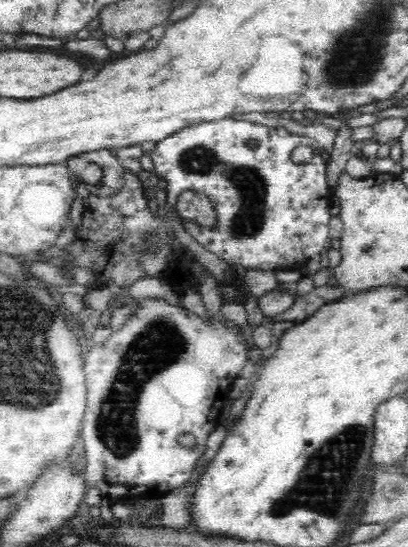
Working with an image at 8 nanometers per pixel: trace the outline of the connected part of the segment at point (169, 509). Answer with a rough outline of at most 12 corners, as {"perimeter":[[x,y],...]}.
{"perimeter":[[196,484],[160,496],[159,526],[191,526],[190,504]]}

